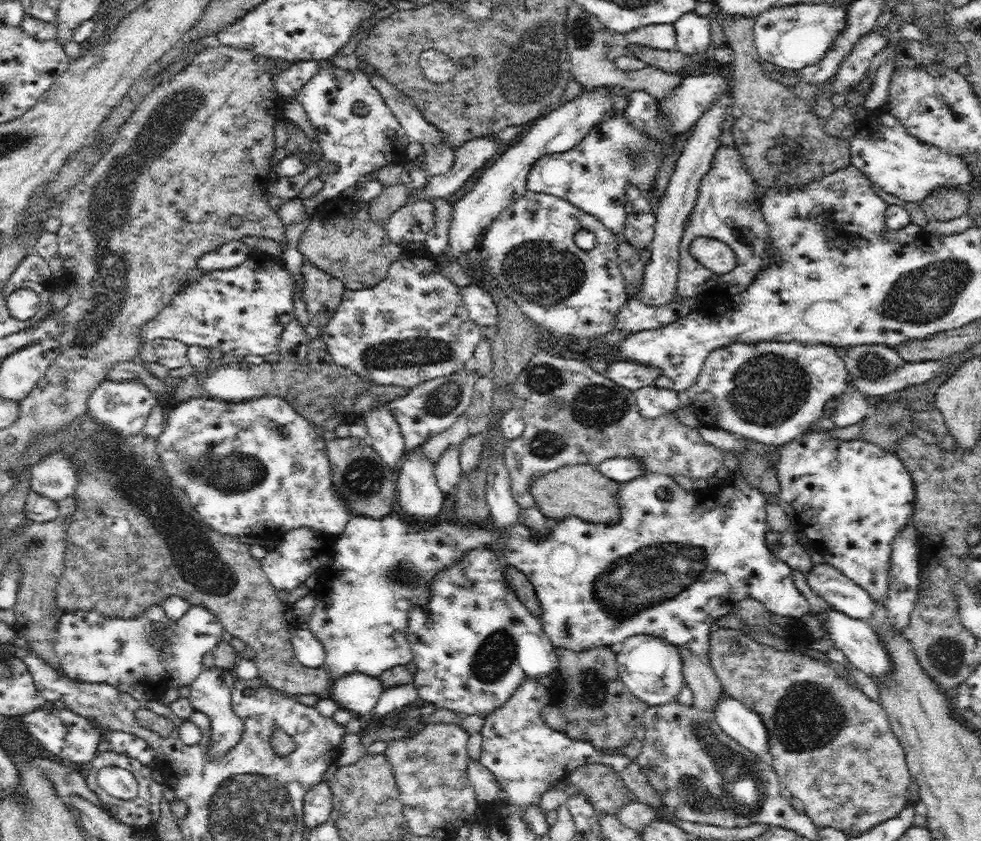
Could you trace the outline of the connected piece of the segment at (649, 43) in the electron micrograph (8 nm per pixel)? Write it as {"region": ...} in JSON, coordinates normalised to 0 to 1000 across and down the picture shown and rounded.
{"region":[[[663,29],[648,34],[637,42],[640,52],[673,59],[685,59],[689,56],[690,44],[686,29]]]}

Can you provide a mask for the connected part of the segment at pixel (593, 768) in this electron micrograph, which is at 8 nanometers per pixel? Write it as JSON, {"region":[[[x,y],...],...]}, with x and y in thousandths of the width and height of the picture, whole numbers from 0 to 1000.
{"region":[[[595,908],[580,918],[579,933],[591,938],[604,956],[608,968],[626,969],[634,958],[648,952],[631,918],[616,908]]]}

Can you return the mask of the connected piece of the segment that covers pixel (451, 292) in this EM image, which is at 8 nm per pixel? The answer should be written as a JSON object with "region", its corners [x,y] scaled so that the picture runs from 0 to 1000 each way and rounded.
{"region":[[[412,295],[409,304],[398,316],[392,333],[384,340],[352,344],[345,367],[325,398],[340,432],[373,449],[377,457],[418,461],[475,438],[486,409],[493,403],[492,390],[479,379],[471,358],[470,342],[451,326],[443,307],[436,301],[424,304]]]}

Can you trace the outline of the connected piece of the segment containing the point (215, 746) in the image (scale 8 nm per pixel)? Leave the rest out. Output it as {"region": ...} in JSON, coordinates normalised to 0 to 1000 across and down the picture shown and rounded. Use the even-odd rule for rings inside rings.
{"region":[[[212,793],[208,794],[202,803],[202,806],[194,813],[194,831],[196,841],[200,845],[206,847],[213,853],[215,857],[216,880],[214,880],[214,892],[212,900],[214,902],[224,902],[231,899],[236,889],[240,889],[247,879],[249,872],[249,861],[245,853],[238,847],[235,836],[235,825],[239,818],[241,804],[235,795]]]}

